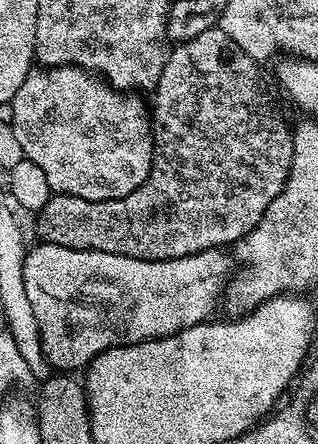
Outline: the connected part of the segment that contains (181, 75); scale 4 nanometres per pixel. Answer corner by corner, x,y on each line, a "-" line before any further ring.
213,27
202,31
202,35
194,35
194,39
181,41
168,54
168,62
162,69
162,75
158,79
154,90
156,102
151,102
150,120
152,122
152,166
148,177
130,195
122,199
110,199
109,201
91,201
90,199
78,199
78,195
66,195
58,193
48,200
46,207
42,207
35,214
36,233
41,242
50,245
61,245
71,249
93,249
94,251
106,251
110,255
126,255
130,259
146,259
147,261
169,261
170,259
182,259
195,253
201,253
207,249
224,249
235,246
246,234
258,227
260,220
266,215
270,203
278,199
283,191
284,184
288,181
292,156
294,155
294,143
292,142
292,129
284,122
280,109
276,106
276,97
268,90
268,81
264,78
261,62
255,61
226,31
219,27

